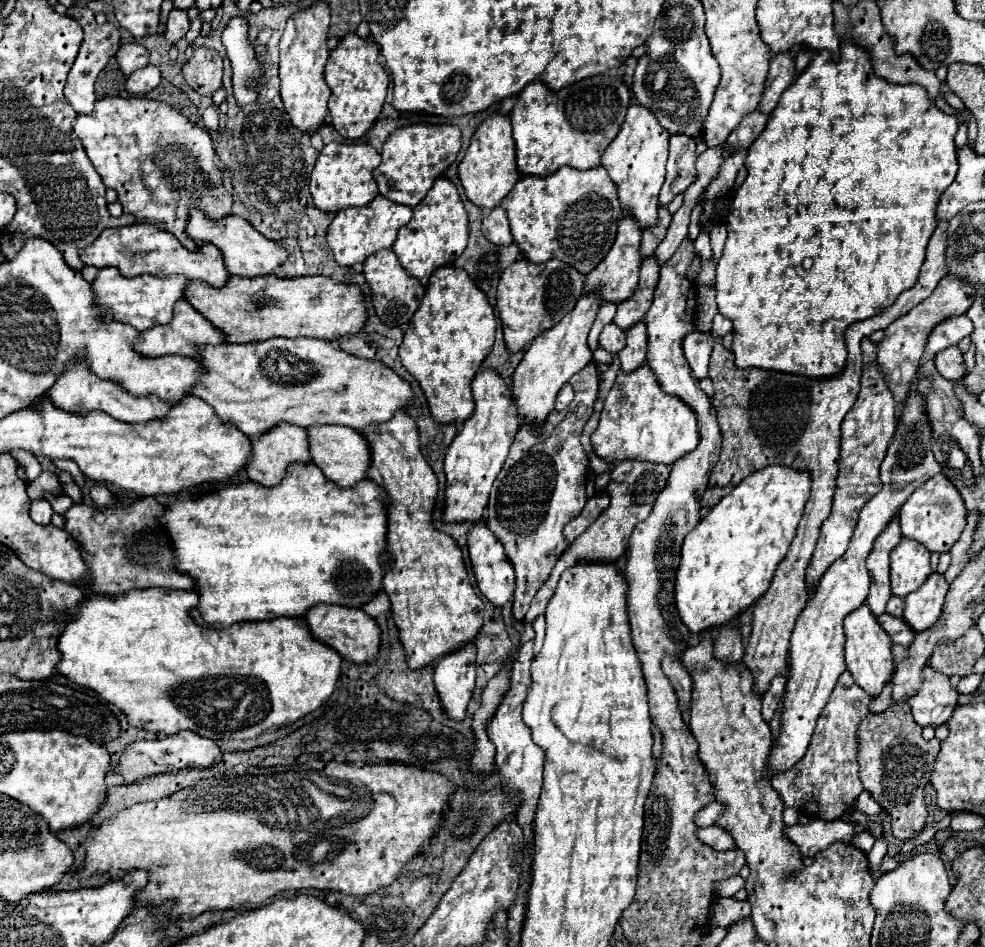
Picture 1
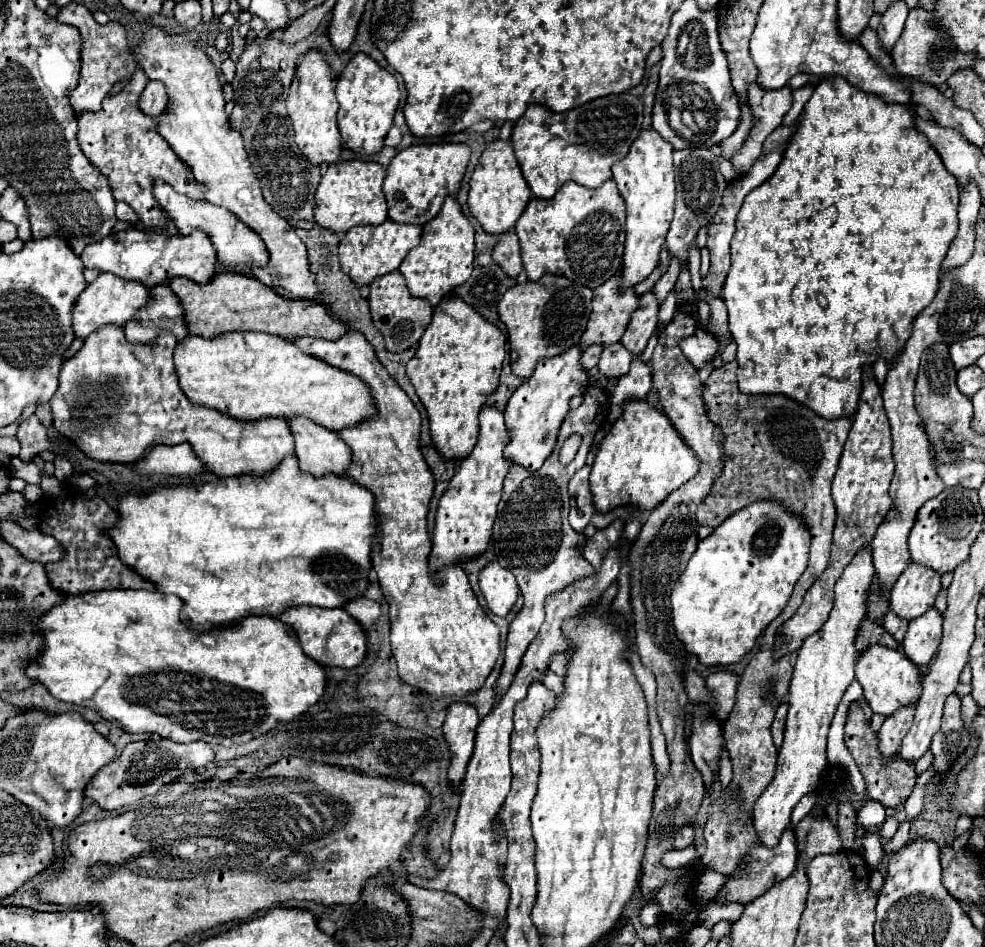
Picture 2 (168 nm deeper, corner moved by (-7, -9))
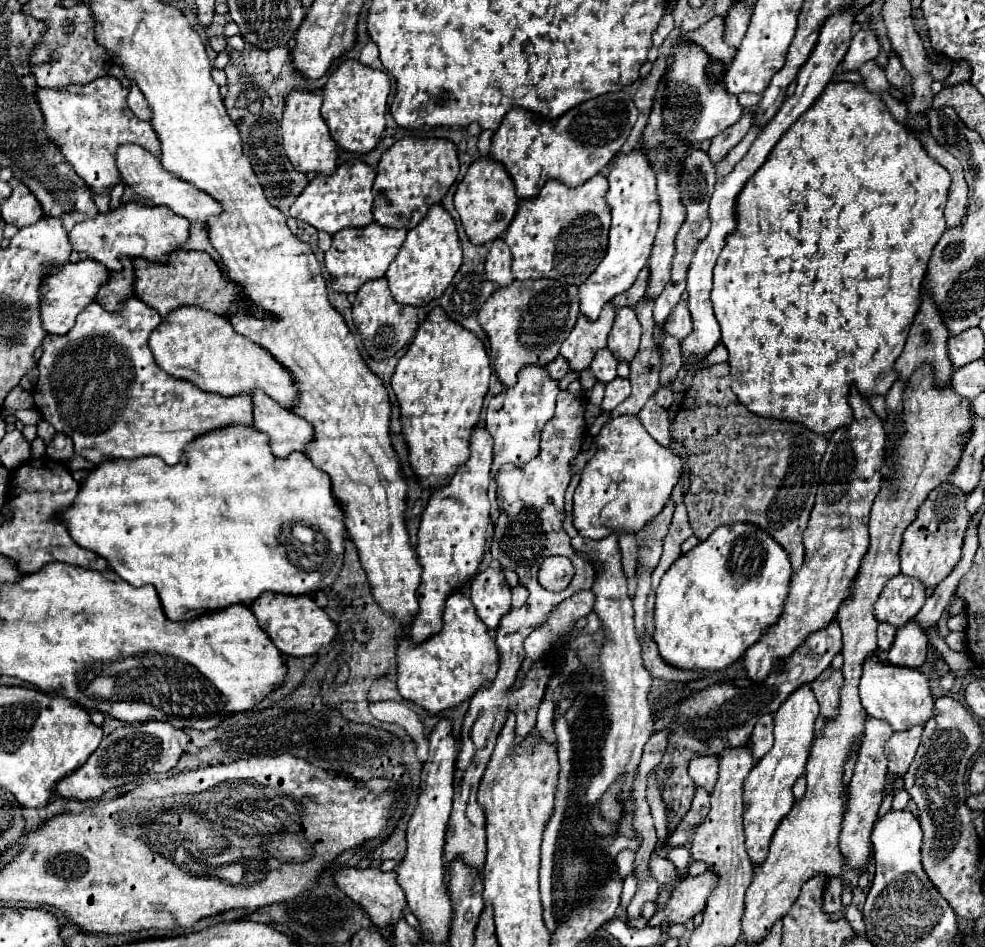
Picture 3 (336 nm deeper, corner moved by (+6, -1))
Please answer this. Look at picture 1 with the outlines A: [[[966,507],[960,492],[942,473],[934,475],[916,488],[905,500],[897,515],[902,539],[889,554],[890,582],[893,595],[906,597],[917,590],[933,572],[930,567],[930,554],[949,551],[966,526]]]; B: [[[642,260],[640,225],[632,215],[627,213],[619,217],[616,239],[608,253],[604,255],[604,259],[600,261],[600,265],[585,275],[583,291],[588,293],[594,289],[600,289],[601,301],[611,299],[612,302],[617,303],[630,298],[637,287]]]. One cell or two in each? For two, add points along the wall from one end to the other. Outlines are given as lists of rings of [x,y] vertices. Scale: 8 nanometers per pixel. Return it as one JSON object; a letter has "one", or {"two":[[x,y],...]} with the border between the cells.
{"A":{"two":[[903,537],[911,537],[920,541],[927,547],[930,553]]},"B":"one"}

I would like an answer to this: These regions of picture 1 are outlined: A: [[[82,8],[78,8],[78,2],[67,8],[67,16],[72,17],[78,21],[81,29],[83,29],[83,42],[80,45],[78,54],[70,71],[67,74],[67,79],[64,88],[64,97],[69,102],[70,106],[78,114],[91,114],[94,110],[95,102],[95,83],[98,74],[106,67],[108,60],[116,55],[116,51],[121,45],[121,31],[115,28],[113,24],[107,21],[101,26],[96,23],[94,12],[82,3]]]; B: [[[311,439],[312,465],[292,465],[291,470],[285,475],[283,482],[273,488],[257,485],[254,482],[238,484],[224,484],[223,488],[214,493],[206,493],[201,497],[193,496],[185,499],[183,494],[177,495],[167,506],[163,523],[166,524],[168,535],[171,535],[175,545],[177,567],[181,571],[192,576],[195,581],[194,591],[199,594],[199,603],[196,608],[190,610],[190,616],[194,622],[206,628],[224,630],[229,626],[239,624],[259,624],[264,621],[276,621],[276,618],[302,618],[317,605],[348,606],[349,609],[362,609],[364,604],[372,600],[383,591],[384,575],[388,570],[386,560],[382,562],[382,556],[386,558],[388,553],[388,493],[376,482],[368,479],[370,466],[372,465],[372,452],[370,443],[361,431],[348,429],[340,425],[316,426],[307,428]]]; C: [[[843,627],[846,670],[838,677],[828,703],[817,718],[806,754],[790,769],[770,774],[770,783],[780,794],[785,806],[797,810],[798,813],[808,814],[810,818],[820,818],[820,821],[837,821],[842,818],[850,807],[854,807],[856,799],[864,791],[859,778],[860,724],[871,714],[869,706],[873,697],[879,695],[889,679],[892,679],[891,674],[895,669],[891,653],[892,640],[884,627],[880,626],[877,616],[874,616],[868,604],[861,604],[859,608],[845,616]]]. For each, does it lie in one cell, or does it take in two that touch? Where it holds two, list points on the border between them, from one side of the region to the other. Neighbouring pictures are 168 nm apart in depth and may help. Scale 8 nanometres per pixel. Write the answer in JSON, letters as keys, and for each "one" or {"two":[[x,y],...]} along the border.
{"A":"one","B":{"two":[[313,463],[327,477],[342,487],[350,487],[359,481],[367,479]]},"C":{"two":[[846,668],[853,680],[873,696]]}}

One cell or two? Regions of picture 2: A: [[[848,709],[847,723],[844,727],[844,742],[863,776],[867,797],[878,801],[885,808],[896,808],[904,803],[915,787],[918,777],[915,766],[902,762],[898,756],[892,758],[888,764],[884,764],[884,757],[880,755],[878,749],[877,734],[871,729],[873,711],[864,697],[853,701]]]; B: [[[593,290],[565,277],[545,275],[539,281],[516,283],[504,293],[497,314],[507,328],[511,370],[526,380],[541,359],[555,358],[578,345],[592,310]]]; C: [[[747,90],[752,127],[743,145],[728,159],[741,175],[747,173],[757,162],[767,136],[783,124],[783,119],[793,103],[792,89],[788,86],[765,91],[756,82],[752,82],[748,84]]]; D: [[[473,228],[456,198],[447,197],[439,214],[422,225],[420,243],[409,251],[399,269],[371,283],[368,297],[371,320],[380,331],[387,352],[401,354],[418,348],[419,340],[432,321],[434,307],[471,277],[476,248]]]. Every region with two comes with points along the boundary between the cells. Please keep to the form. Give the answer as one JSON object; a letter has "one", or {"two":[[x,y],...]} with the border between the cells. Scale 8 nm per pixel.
{"A":"one","B":"one","C":"one","D":{"two":[[398,270],[404,279],[408,292],[415,297],[424,298],[433,307]]}}

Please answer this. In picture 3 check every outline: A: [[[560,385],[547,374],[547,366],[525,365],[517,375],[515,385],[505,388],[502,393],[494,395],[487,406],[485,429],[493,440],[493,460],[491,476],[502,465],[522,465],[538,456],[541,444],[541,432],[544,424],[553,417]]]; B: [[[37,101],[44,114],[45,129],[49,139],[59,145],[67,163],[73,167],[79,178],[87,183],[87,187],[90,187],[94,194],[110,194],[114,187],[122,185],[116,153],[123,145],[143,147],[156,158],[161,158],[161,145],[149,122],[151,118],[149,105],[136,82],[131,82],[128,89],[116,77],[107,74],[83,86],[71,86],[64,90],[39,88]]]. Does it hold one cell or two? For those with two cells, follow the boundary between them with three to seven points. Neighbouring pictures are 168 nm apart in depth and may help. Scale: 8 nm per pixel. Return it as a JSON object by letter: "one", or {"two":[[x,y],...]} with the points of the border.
{"A":"one","B":{"two":[[129,89],[126,93],[128,108],[140,119],[148,122]]}}

